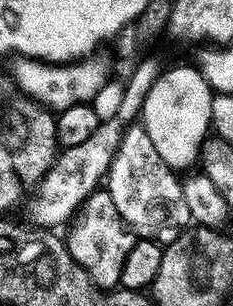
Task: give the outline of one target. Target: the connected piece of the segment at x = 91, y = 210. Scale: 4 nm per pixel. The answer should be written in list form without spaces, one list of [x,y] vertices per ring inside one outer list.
[[[94,188],[83,200],[76,217],[73,219],[70,235],[65,235],[64,241],[70,255],[88,272],[90,281],[102,290],[115,289],[120,283],[120,272],[124,272],[124,259],[132,252],[132,244],[136,235],[121,218],[115,201],[106,188]]]

